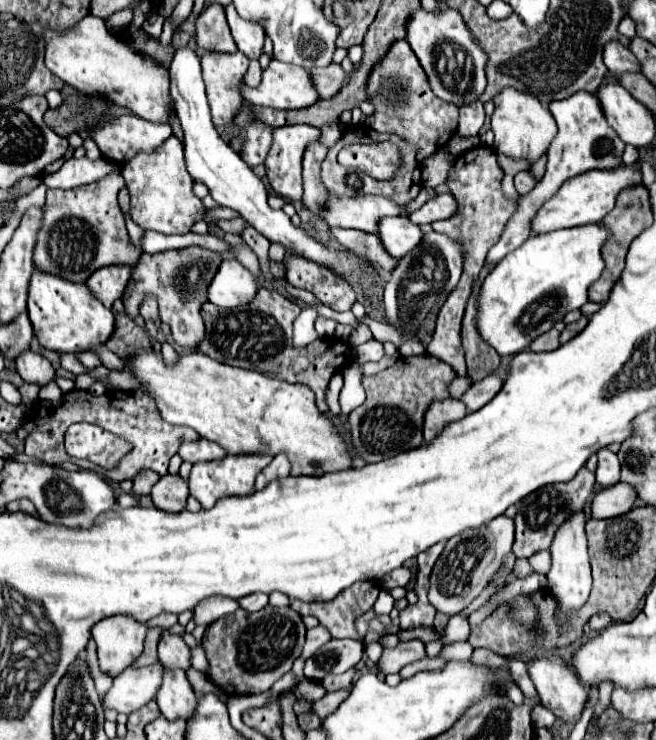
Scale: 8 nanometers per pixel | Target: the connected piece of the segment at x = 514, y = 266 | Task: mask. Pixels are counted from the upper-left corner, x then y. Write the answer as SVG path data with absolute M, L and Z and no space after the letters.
M600 225L530 235L520 249L506 255L482 281L476 315L482 339L500 355L516 355L528 349L536 337L550 331L556 319L580 309L588 301L588 287L604 269L600 249L606 237L608 231Z

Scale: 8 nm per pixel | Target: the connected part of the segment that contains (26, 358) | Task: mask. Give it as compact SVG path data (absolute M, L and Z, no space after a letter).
M34 351L22 353L14 363L18 375L28 383L46 385L50 379L54 379L54 367L50 365L50 361Z

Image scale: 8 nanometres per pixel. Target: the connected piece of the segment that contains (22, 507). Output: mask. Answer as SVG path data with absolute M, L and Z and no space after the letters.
M22 499L22 501L12 501L12 503L8 503L6 511L28 511L30 515L36 515L36 507L34 507L34 505L32 505L32 501L28 501L28 499Z

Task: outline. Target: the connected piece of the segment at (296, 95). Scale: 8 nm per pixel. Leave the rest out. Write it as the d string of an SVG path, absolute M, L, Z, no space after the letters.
M276 59L262 71L258 87L248 87L246 81L240 81L240 95L252 105L272 109L302 109L318 101L308 71Z

